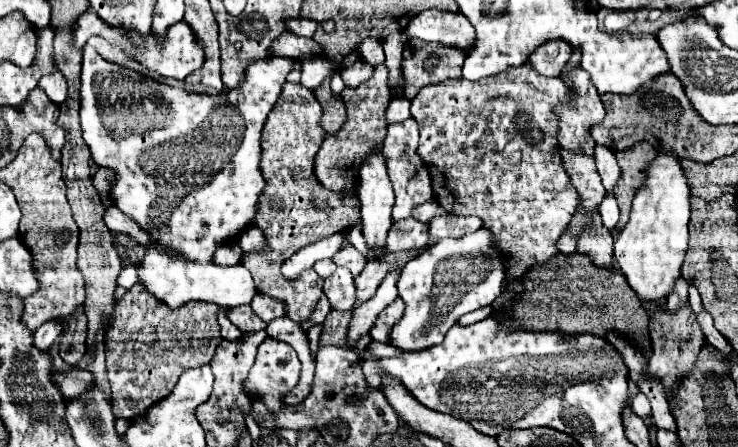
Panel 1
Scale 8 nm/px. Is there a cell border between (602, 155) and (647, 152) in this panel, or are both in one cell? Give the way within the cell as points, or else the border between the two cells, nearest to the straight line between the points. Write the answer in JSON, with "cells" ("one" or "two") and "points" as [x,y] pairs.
{"cells":"two","points":[[613,193],[614,186],[616,185],[618,178],[620,178],[621,176],[620,167],[618,166],[618,161],[616,160],[615,151]]}

